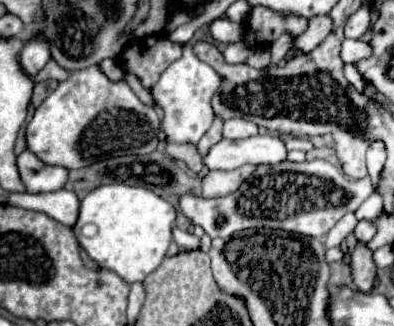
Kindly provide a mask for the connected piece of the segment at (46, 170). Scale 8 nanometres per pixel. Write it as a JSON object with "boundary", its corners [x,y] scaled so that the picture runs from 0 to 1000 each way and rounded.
{"boundary":[[[63,457],[43,482],[43,512],[58,567],[74,592],[109,592],[109,586],[145,586],[170,555],[170,518],[150,506],[109,500],[89,469]]]}

